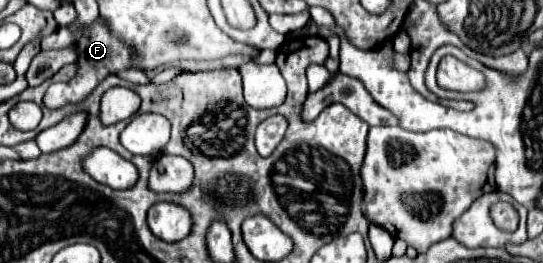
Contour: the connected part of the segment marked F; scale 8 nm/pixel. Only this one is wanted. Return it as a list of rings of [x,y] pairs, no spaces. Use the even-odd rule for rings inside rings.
[[[97,20],[89,28],[81,30],[79,34],[73,34],[67,28],[57,28],[53,34],[49,34],[41,40],[41,50],[55,50],[55,48],[67,48],[67,46],[71,46],[77,52],[79,70],[77,70],[77,76],[73,80],[49,86],[49,90],[43,98],[45,106],[49,106],[49,108],[61,108],[67,102],[81,102],[87,94],[91,94],[91,90],[107,74],[117,74],[123,68],[131,68],[131,50],[129,50],[129,46],[125,42],[117,40],[101,20]]]

